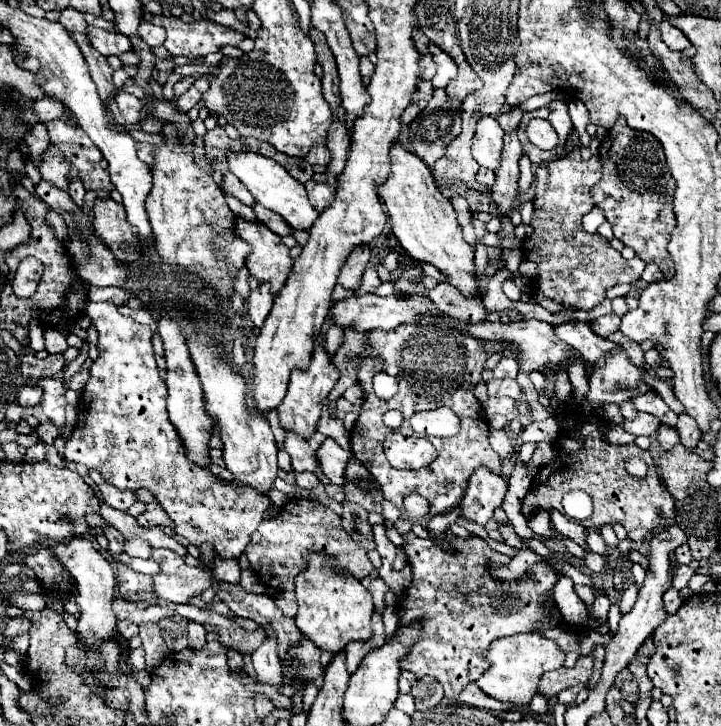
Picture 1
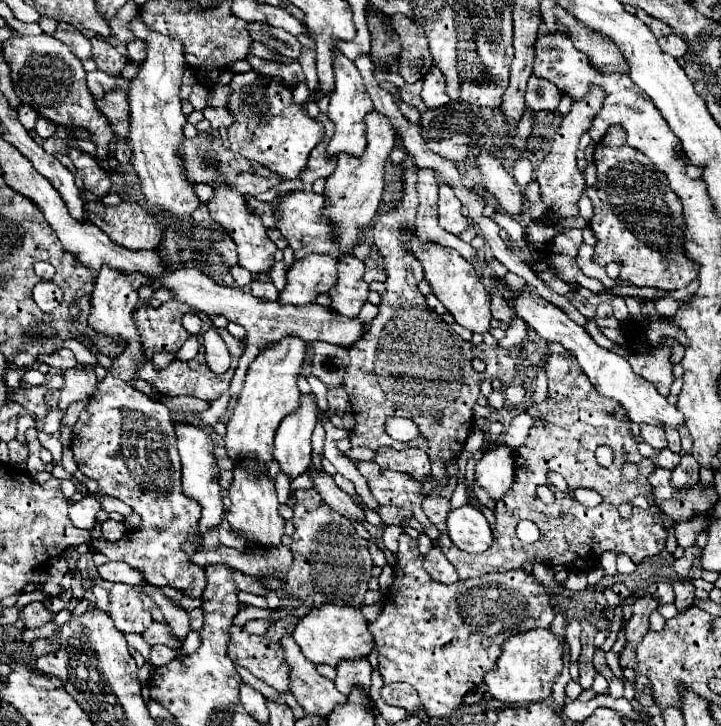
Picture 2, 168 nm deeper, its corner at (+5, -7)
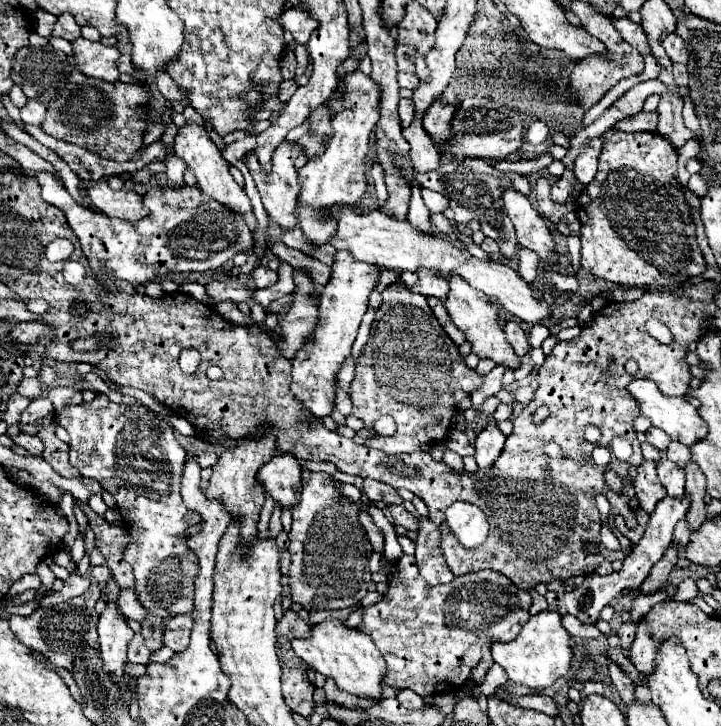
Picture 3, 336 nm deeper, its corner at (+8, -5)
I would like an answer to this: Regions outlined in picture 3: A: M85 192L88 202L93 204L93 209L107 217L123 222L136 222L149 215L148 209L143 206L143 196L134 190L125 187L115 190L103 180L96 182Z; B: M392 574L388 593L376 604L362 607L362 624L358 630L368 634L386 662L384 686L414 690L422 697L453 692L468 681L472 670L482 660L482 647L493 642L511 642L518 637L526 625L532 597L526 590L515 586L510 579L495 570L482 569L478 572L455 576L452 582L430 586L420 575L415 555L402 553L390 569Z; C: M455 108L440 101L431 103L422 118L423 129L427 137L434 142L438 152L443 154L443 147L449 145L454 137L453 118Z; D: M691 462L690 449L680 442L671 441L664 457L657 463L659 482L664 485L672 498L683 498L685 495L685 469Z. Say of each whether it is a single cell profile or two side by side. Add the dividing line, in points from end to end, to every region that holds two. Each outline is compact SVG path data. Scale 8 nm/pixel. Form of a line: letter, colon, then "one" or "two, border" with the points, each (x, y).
A: one
B: one
C: one
D: two, border (664, 457), (667, 457), (679, 469), (684, 471)

